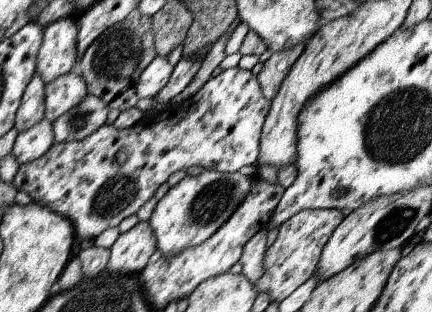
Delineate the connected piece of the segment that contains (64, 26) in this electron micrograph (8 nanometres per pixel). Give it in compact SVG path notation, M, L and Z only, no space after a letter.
M66 17L44 27L36 73L45 85L76 69L77 36L76 18Z

